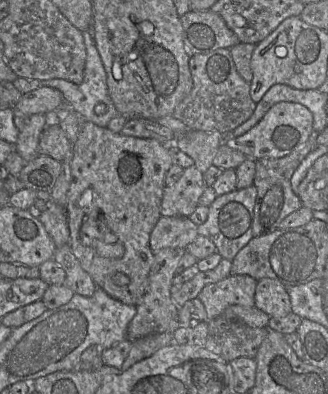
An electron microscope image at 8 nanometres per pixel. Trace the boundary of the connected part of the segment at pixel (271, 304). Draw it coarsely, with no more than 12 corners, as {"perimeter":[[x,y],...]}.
{"perimeter":[[257,281],[255,307],[270,317],[292,312],[285,285]]}

